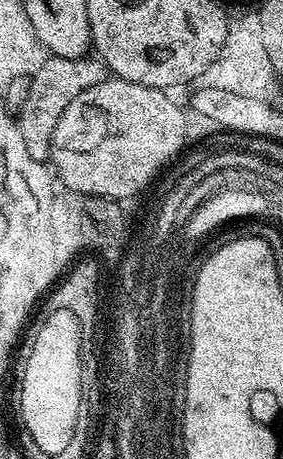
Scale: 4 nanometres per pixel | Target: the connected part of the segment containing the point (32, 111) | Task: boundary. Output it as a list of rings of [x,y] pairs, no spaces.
[[[91,55],[77,59],[52,56],[50,60],[51,62],[48,65],[46,63],[40,64],[38,73],[30,78],[27,86],[31,86],[27,89],[27,98],[23,101],[23,110],[17,113],[19,130],[22,137],[25,138],[25,147],[29,147],[29,155],[33,155],[33,159],[41,162],[46,162],[51,156],[53,131],[57,131],[57,121],[61,119],[65,107],[69,107],[69,103],[73,103],[73,99],[77,99],[77,95],[81,95],[81,91],[89,91],[89,87],[97,87],[97,83],[106,81],[109,77],[107,66]]]

